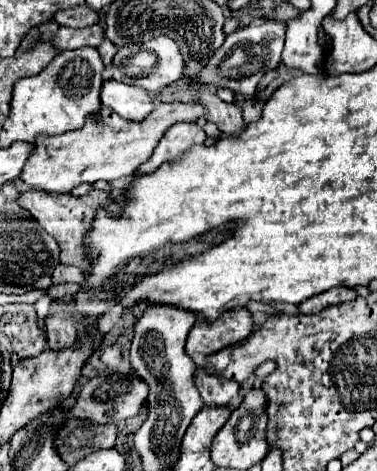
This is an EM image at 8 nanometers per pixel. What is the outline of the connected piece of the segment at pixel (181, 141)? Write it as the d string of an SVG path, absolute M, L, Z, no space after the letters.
M178 123L178 125L170 127L164 133L164 137L160 139L160 143L154 149L152 157L142 167L138 167L136 175L150 175L150 173L154 173L162 163L174 161L178 155L182 155L190 147L204 143L204 139L206 139L206 133L196 123Z

